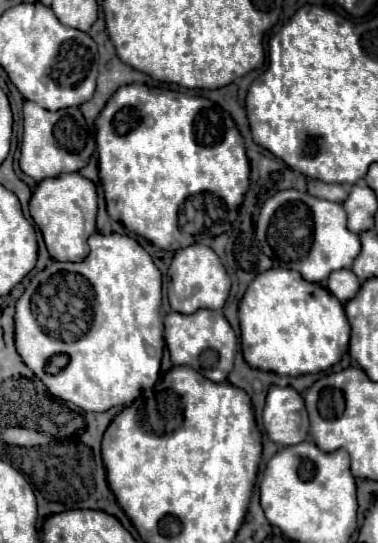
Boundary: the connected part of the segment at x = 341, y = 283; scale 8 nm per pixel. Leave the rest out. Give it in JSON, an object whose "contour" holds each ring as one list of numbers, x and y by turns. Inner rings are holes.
{"contour":[[337,270,331,274,331,278,327,278,327,290,331,290,331,294,335,294,335,298,339,298,343,304,359,292,359,286,361,284,351,270]]}

